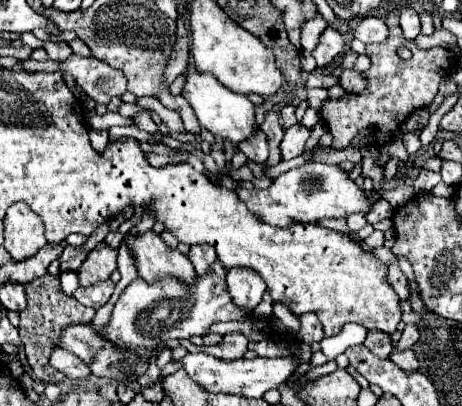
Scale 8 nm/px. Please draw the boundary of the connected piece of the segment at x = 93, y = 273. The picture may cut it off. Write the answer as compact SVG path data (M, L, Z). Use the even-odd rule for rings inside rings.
M98 244L88 254L82 268L78 270L80 286L92 286L102 280L108 280L110 274L116 270L116 256L118 256L118 250L114 250L106 244Z

